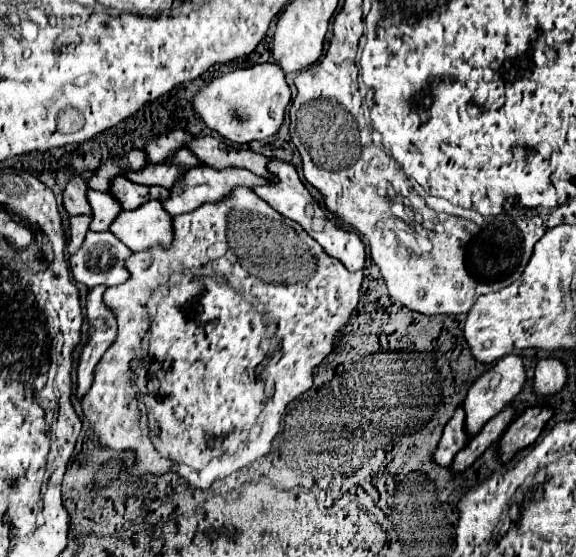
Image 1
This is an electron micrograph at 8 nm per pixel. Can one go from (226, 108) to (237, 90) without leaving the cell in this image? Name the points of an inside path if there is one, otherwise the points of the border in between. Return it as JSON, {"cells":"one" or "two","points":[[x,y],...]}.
{"cells":"one","points":[[233,100]]}

